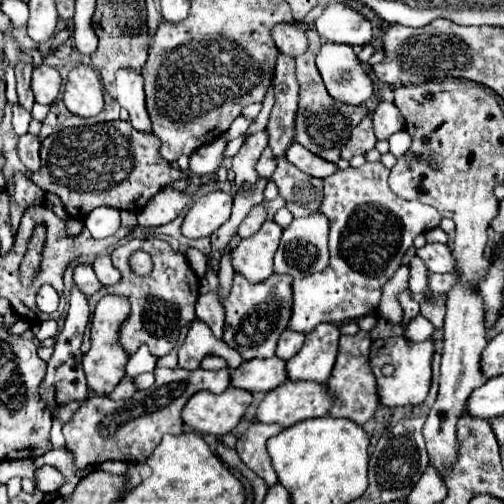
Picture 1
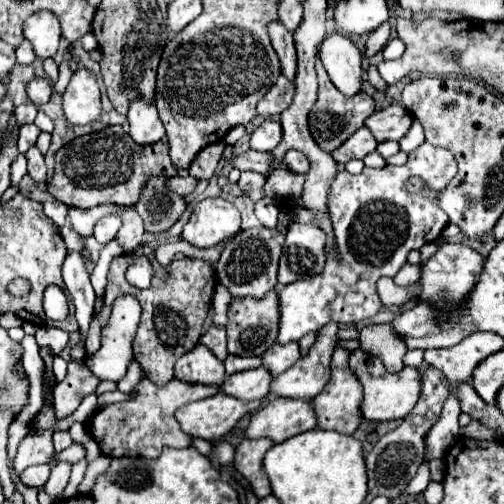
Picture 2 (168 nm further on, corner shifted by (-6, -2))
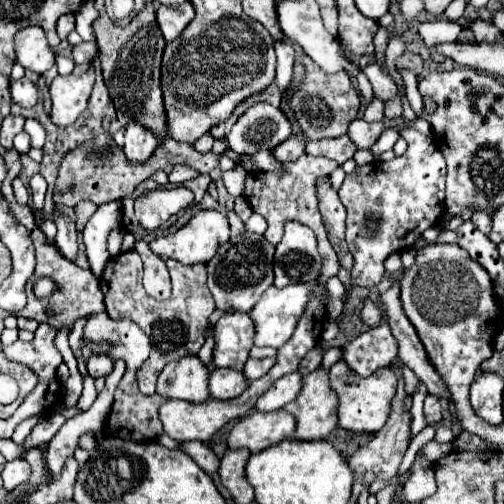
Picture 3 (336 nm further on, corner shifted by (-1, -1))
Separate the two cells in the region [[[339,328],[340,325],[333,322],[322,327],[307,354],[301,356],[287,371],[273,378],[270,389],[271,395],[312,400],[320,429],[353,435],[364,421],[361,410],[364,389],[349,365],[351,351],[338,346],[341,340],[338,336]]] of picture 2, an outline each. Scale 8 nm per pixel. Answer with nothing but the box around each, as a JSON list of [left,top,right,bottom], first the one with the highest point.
[[270,322,341,400],[312,346,364,435]]

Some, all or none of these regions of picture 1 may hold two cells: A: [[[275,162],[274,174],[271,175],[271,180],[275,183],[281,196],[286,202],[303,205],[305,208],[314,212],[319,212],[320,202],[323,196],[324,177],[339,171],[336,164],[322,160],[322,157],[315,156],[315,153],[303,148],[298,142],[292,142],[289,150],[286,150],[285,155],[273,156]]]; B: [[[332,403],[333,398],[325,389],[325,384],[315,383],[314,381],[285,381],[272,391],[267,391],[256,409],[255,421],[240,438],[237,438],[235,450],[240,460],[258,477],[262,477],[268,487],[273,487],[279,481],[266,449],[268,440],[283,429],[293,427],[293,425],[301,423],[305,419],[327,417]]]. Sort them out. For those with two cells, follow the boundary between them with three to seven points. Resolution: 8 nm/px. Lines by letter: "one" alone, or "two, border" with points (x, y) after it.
A: two, border (285, 155), (288, 161), (302, 171), (321, 180)
B: two, border (255, 421), (274, 423), (282, 430)

